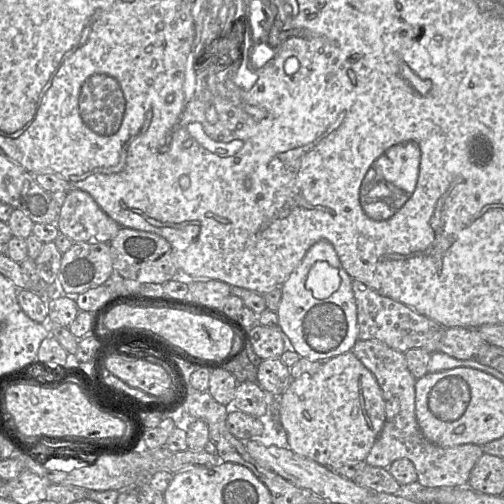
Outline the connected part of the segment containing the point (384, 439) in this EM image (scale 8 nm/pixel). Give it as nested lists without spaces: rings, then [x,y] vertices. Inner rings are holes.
[[[358,339],[351,350],[359,361],[375,376],[385,403],[384,426],[365,462],[388,468],[397,459],[409,459],[417,472],[419,487],[454,487],[468,484],[470,472],[484,454],[482,446],[462,444],[442,447],[429,441],[422,433],[415,414],[416,380],[407,367],[404,353],[378,340]]]

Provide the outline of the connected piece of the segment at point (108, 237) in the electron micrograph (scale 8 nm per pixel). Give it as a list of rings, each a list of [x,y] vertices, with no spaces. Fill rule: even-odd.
[[[77,188],[67,193],[55,224],[74,243],[110,243],[121,228],[87,192]]]

